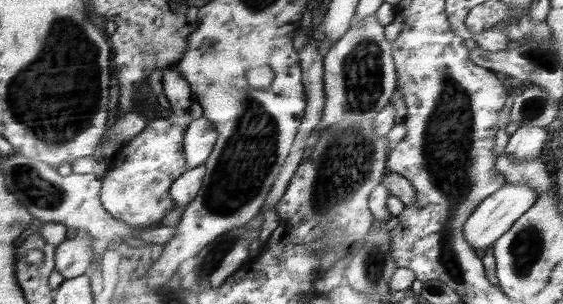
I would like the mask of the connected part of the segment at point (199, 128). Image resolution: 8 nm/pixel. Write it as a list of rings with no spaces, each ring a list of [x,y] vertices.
[[[205,117],[193,120],[184,133],[185,168],[191,170],[197,165],[205,164],[205,160],[214,150],[218,140],[215,126]]]

